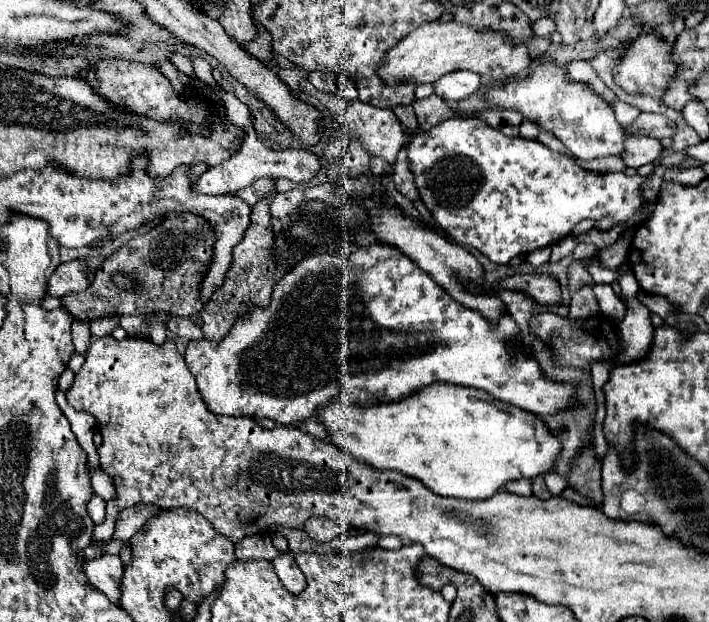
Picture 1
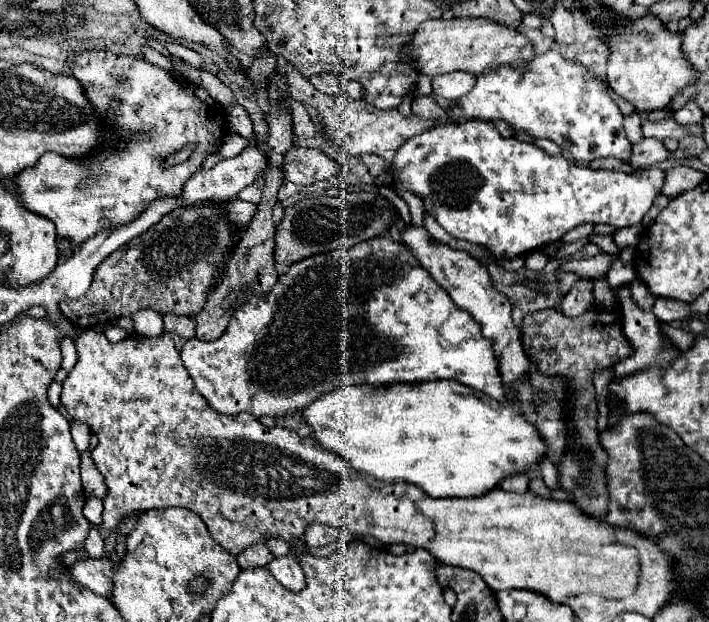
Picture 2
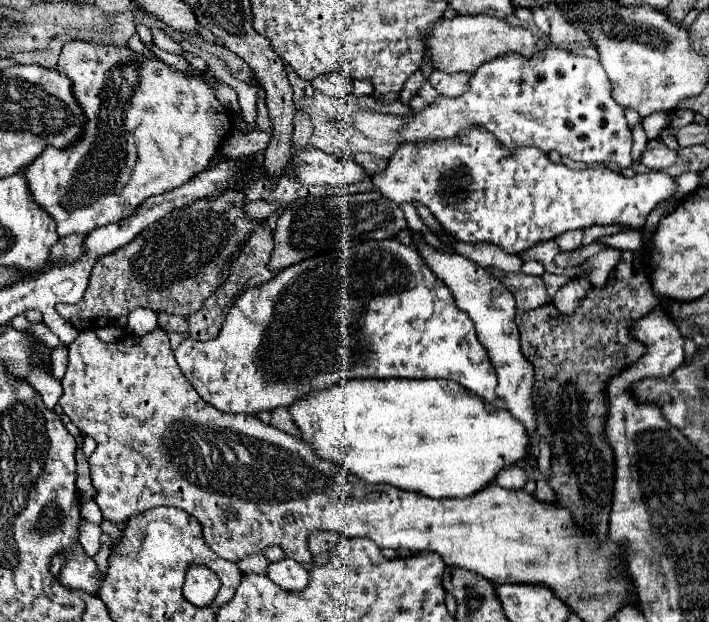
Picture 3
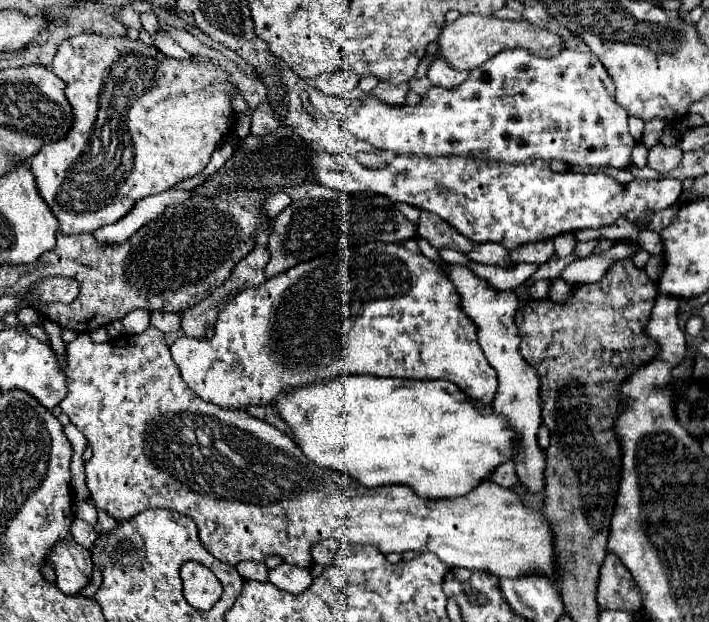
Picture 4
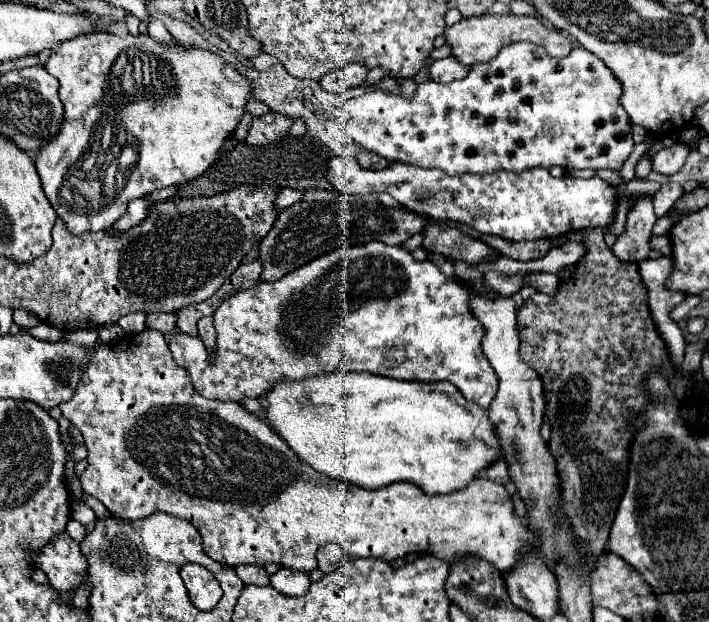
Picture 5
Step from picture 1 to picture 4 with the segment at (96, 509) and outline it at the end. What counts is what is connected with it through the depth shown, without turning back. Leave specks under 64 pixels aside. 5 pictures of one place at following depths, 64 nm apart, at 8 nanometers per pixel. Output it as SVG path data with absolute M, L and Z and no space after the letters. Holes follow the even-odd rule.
M78 502L74 508L76 518L88 522L88 524L96 524L96 508L92 502Z

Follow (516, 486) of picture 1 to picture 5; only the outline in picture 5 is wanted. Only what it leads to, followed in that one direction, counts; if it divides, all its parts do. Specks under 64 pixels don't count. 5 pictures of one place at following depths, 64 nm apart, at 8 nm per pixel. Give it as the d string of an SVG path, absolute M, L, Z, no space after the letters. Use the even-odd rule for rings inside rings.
M502 458L494 460L488 468L486 468L486 476L498 484L504 484L508 480L508 470L506 470L506 462Z

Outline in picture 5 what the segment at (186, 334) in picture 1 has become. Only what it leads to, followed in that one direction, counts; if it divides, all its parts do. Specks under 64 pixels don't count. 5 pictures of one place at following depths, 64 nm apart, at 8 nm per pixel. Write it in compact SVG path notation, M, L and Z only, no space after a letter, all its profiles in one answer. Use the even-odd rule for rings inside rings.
M148 314L146 316L146 328L168 334L176 328L176 316L174 314Z

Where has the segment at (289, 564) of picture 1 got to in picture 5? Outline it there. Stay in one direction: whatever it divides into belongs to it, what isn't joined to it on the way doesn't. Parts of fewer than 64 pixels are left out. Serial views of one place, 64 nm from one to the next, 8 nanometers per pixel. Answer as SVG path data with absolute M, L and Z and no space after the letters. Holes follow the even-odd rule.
M280 568L276 574L270 576L270 586L284 596L302 596L310 586L310 578L304 572L292 572L288 568Z

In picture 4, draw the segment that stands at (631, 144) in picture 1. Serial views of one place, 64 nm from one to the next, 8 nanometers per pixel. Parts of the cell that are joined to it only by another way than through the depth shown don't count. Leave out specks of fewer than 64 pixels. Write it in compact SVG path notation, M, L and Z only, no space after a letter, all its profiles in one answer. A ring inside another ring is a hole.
M654 146L650 152L648 152L648 166L654 168L656 172L660 174L666 174L674 168L680 166L682 162L682 148L680 146Z

